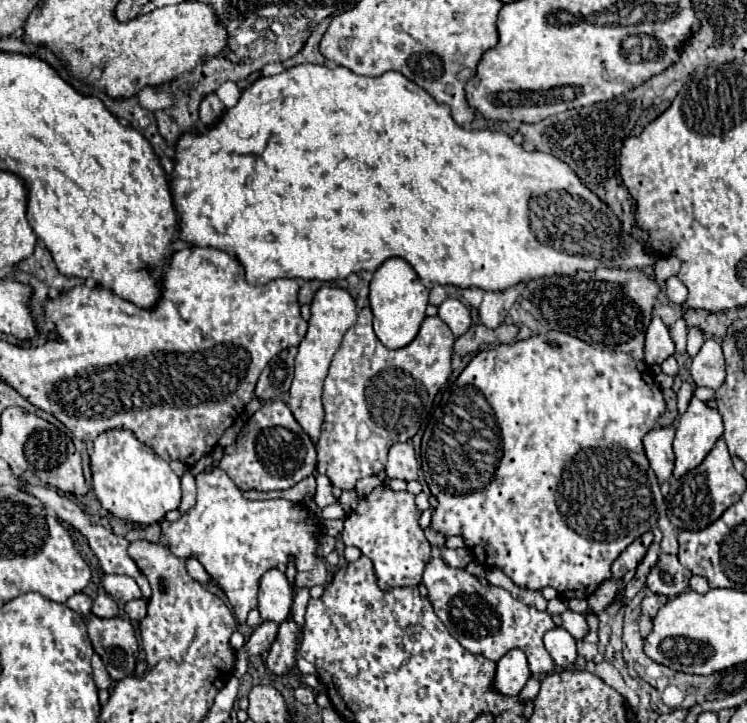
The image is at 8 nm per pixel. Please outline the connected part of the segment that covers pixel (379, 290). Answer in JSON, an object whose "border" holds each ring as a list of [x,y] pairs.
{"border":[[[390,258],[386,260],[376,272],[370,282],[370,306],[374,312],[374,332],[378,340],[386,348],[404,348],[414,340],[414,336],[420,330],[420,324],[426,318],[426,306],[428,306],[428,290],[420,282],[418,274],[406,260],[402,258]]]}

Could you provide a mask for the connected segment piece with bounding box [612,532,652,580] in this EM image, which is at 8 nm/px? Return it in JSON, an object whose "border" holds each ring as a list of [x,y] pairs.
{"border":[[[646,532],[646,536],[634,540],[634,544],[630,544],[630,548],[626,548],[626,552],[622,552],[622,556],[618,556],[618,560],[612,564],[612,578],[622,580],[622,576],[628,570],[636,570],[636,566],[648,552],[650,544],[652,544],[652,532]]]}

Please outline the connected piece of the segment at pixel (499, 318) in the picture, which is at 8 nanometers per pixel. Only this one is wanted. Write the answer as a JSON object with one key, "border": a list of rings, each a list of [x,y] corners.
{"border":[[[508,288],[504,292],[484,292],[484,300],[478,310],[482,324],[492,330],[498,328],[504,322],[508,310],[512,308],[514,300],[516,300],[516,288]]]}

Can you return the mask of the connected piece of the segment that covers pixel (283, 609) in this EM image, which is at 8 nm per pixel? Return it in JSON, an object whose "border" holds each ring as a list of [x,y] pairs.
{"border":[[[270,570],[260,580],[258,610],[262,620],[282,624],[290,618],[294,602],[294,588],[280,570]]]}

